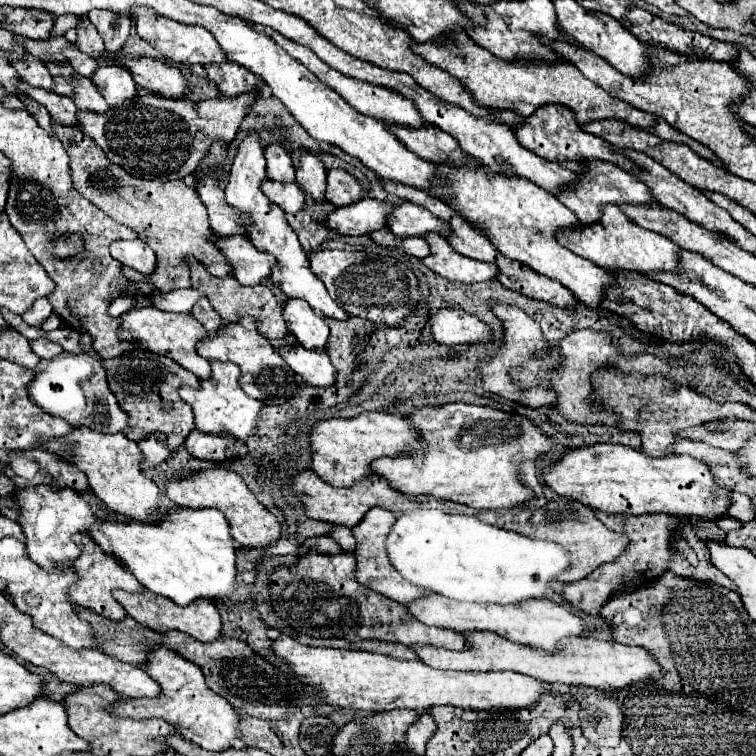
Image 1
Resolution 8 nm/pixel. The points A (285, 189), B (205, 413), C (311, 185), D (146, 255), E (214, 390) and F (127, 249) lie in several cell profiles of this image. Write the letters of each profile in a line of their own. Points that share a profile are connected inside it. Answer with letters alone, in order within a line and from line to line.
A
B E
C
D F

